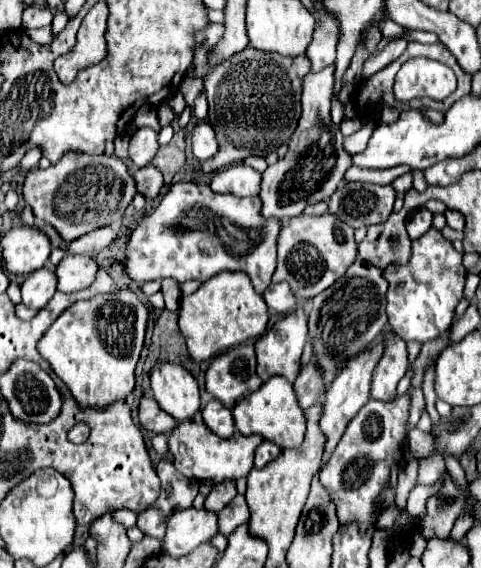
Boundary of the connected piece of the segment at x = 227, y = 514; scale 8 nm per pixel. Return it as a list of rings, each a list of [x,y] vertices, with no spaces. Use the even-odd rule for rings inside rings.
[[[236,496],[224,510],[218,512],[218,530],[224,536],[230,536],[244,522],[248,522],[248,506],[244,496]]]

